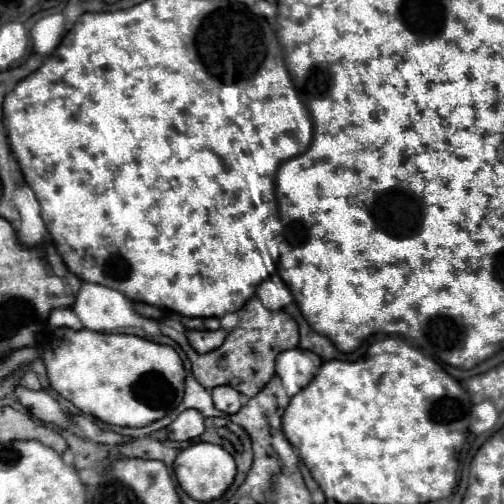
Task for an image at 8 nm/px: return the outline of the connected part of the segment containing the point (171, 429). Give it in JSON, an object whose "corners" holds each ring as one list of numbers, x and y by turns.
{"corners":[[185,410,175,418,173,424,167,426,167,438,175,442,187,442,201,436,203,430,203,416,195,410]]}

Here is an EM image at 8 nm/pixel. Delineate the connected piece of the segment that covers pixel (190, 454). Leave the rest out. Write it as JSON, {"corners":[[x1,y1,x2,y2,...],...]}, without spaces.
{"corners":[[195,442,191,446,187,446,185,450,179,452,179,456,175,458,175,474,179,480,179,486,193,498,199,502,211,502,221,498,227,488,233,484,237,468,235,468,235,460,233,456,223,450,217,444,207,444,207,442]]}

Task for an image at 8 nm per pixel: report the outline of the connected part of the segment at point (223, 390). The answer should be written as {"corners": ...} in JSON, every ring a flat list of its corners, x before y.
{"corners":[[217,386,217,388,213,388,211,394,213,394,215,408,229,414,229,416,239,412,239,408,243,406,243,396,231,386]]}

